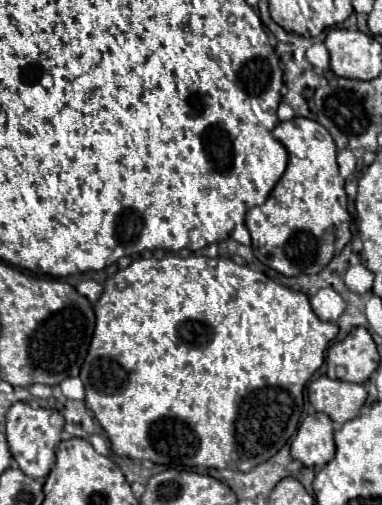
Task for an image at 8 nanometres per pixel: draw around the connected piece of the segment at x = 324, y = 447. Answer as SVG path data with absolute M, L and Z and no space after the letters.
M326 414L306 416L290 444L290 454L306 468L330 462L334 458L334 422Z

